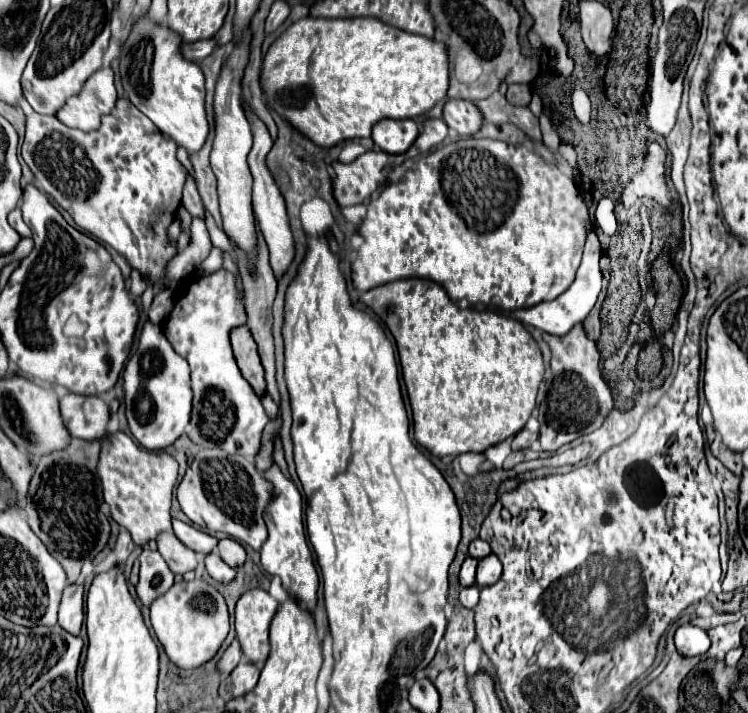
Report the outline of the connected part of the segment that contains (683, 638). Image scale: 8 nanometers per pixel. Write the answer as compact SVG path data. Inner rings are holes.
M685 624L685 626L679 626L679 630L675 632L675 646L681 656L691 658L691 656L705 654L711 648L711 640L703 628Z

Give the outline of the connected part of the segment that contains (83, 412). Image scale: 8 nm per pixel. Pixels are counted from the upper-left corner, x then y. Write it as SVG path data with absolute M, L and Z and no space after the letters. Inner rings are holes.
M65 392L61 398L61 418L71 436L83 440L103 438L109 420L109 406L99 396L81 396Z

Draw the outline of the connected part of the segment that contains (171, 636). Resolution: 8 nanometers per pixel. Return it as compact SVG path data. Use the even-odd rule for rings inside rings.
M205 580L175 582L151 606L151 624L167 656L179 668L197 668L211 660L229 632L229 612L223 596Z

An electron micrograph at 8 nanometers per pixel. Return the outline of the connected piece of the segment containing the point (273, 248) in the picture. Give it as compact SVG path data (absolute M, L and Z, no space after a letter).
M243 102L243 110L245 110L245 116L247 116L247 120L251 124L251 132L253 132L253 148L247 156L247 164L249 164L249 170L251 170L251 176L253 176L253 210L255 210L255 216L259 220L265 242L269 246L269 260L271 260L273 272L279 278L281 274L285 274L287 266L291 264L295 250L293 250L293 234L289 230L289 218L287 218L287 212L285 212L285 200L279 192L277 180L273 178L273 174L269 172L269 168L265 164L265 156L269 154L269 150L273 146L273 138L271 138L267 126L259 120L259 116L253 116L253 112L249 110L249 106L245 102Z

